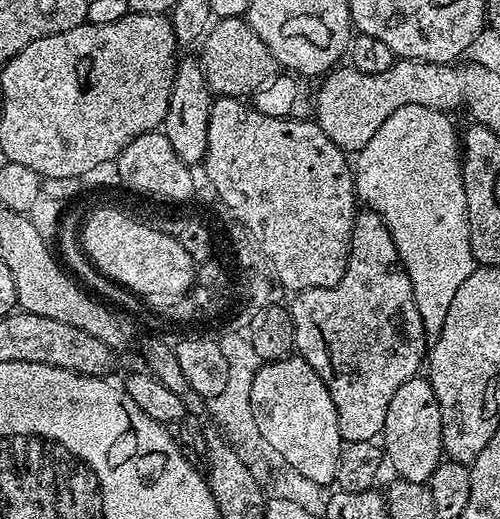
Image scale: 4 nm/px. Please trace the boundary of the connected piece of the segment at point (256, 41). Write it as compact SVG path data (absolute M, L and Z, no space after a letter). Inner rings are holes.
M244 18L219 19L204 35L199 50L198 61L204 69L204 80L216 96L247 99L269 85L273 81L272 73L278 70L277 60L270 48L262 44L262 36L258 36Z

